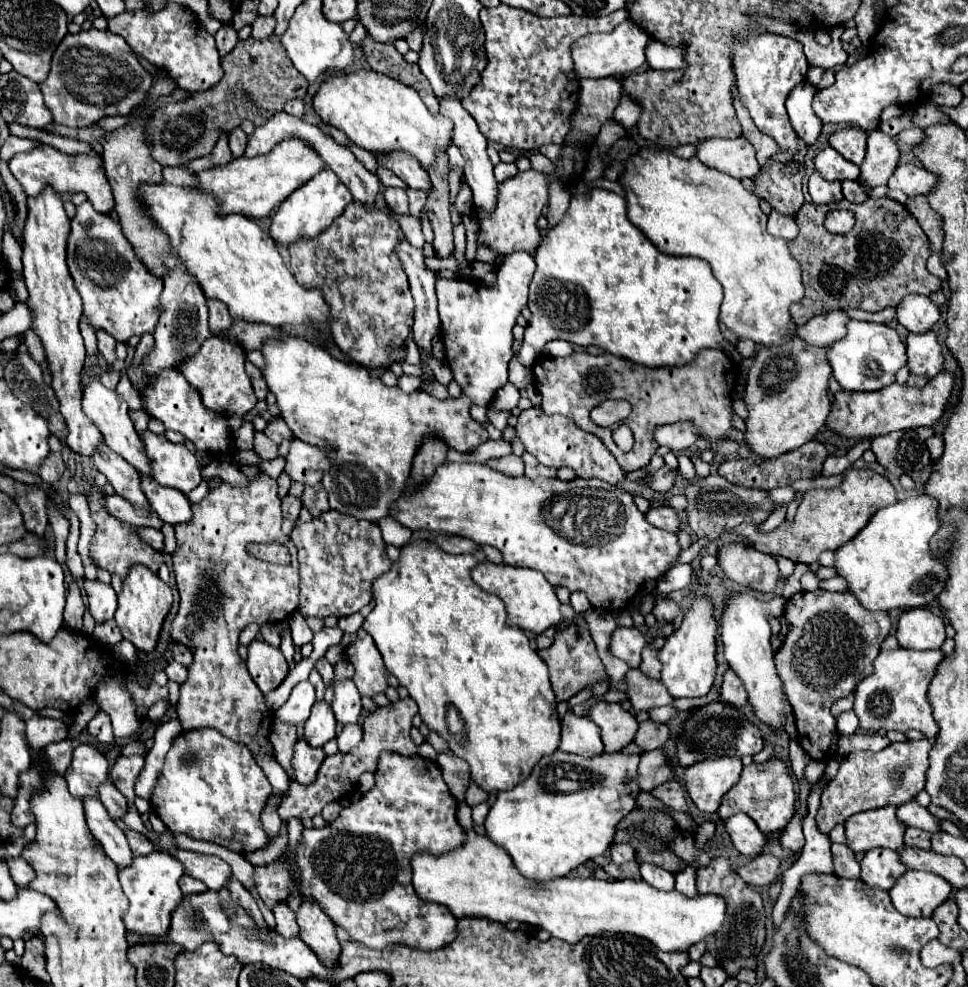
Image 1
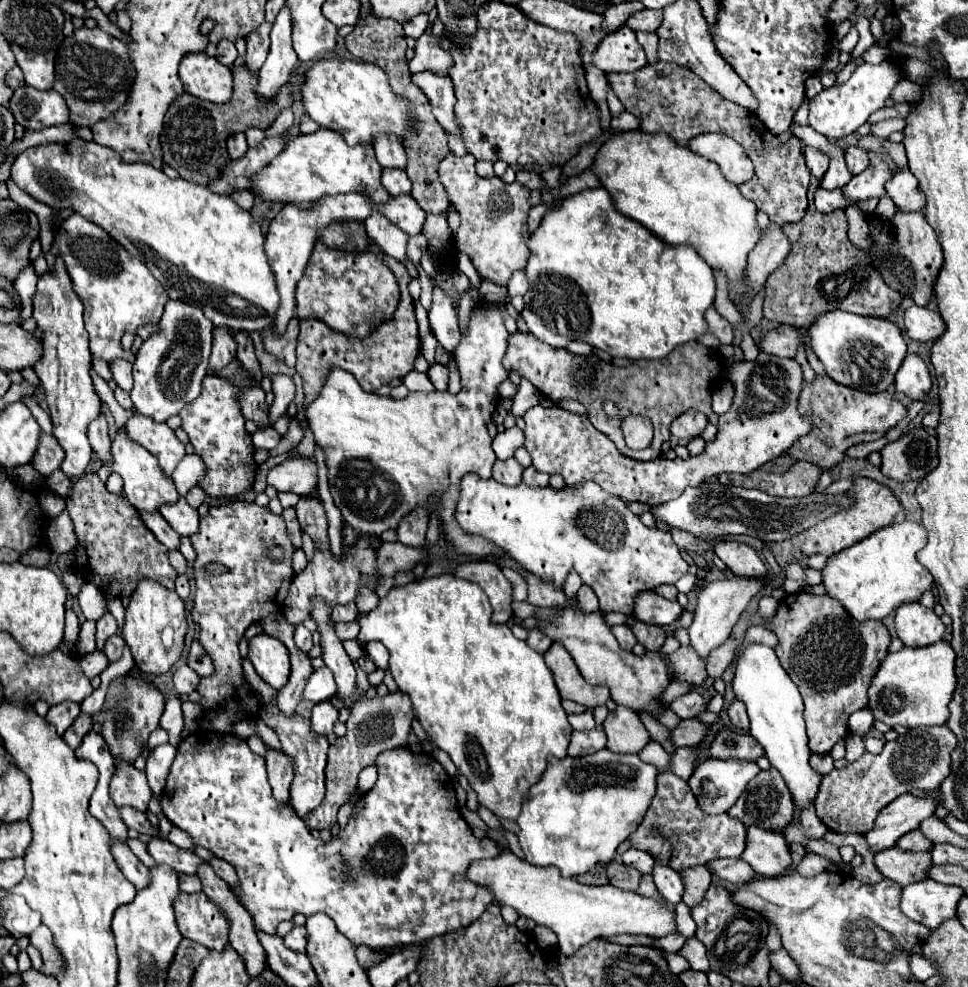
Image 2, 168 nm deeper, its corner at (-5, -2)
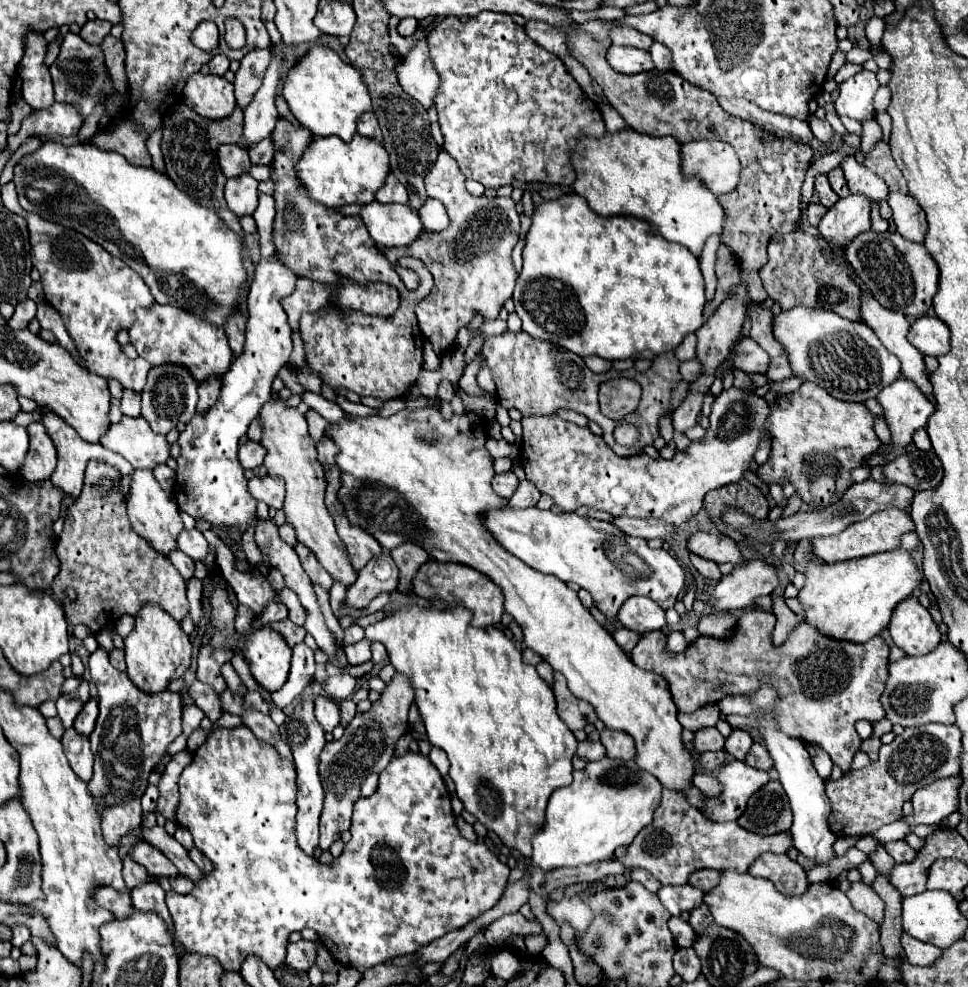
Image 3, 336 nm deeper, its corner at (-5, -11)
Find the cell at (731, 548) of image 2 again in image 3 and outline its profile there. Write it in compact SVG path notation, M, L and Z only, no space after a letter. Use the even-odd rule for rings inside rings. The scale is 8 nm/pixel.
M695 533L689 537L687 547L691 553L711 559L715 563L731 563L735 567L745 565L745 559L737 547L737 543L731 537L719 535L717 533Z

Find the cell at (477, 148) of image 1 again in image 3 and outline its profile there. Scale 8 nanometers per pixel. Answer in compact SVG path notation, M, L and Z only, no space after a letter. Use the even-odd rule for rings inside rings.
M419 41L409 55L397 67L399 85L407 95L419 101L425 109L435 105L435 95L439 91L439 75L427 55L427 43Z

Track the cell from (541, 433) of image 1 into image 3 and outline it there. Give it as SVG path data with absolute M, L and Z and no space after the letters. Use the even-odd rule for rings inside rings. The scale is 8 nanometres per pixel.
M731 387L725 389L711 407L711 425L707 429L705 439L693 441L691 447L683 453L677 451L675 459L651 459L649 455L635 455L635 457L619 457L615 455L607 443L593 435L587 427L577 427L575 423L563 421L559 417L523 417L523 447L521 447L521 465L525 467L527 479L531 479L541 493L553 497L555 505L563 511L575 511L579 505L587 505L599 511L631 517L661 517L675 525L681 525L695 517L703 507L703 497L707 491L737 483L745 477L755 461L755 453L765 439L771 439L767 431L767 417L771 415L771 403L767 403L761 395L757 395L755 387L739 389Z

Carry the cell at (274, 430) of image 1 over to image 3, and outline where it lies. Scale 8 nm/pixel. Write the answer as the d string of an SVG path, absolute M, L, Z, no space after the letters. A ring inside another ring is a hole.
M247 441L245 445L241 445L239 461L241 461L243 469L255 469L255 467L263 465L263 459L265 459L265 449L261 443Z

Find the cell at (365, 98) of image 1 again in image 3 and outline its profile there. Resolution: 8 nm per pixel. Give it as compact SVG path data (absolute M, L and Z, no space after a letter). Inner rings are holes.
M315 45L287 75L281 91L291 113L313 135L337 135L349 143L357 135L357 121L365 113L373 113L373 103L363 75L349 63L341 61L335 51L325 45Z

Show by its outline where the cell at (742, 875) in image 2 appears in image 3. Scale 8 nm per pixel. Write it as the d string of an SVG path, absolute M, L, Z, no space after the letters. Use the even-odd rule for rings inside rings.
M699 869L689 879L689 883L693 887L703 889L705 893L711 891L711 889L715 889L715 885L719 885L719 881L721 881L721 871L717 871L717 869Z

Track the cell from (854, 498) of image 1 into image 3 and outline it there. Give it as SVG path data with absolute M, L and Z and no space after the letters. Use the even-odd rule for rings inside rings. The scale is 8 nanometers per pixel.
M889 507L883 509L859 523L849 525L847 529L843 529L837 535L829 535L829 537L815 537L811 539L811 551L815 557L819 557L825 563L837 563L837 561L847 561L847 559L855 559L855 557L865 557L865 555L873 555L873 553L881 553L881 551L891 551L899 545L899 537L907 531L913 531L913 521L909 519L909 515L897 507Z

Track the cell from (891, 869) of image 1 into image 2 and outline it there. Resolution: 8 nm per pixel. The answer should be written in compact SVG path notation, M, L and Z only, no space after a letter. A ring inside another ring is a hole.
M891 848L875 854L875 864L885 878L907 886L927 878L927 870L931 868L931 850L903 852L899 848Z

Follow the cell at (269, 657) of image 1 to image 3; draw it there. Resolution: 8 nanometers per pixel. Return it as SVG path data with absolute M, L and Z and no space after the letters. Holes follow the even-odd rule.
M257 629L245 643L245 661L255 681L267 691L279 691L287 681L291 649L273 629Z

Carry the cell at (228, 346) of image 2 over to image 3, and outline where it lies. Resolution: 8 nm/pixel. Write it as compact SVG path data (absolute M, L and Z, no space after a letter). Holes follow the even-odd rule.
M213 375L207 381L199 383L199 403L197 403L197 411L199 413L209 409L217 401L219 389L221 389L221 379L217 375Z

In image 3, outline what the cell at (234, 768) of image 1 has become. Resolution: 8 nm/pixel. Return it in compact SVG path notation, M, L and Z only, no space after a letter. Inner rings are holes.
M245 725L235 727L235 729L221 729L221 731L215 731L207 737L207 741L193 753L193 761L183 769L183 773L179 777L179 795L181 795L181 799L179 799L179 805L177 805L175 821L177 821L177 825L185 827L193 835L195 847L207 859L213 861L215 871L211 875L205 875L205 879L199 881L189 895L179 895L175 891L167 893L167 907L169 907L169 913L171 913L173 923L175 923L175 939L189 953L217 957L225 971L239 971L243 959L249 953L255 953L271 969L277 969L285 961L285 947L287 947L289 935L293 931L303 931L305 927L317 931L323 945L331 951L331 955L339 963L343 963L345 967L355 967L359 971L365 971L365 969L369 969L373 965L379 965L379 963L385 963L385 961L389 961L397 955L411 955L419 947L429 945L431 941L443 937L449 931L463 929L475 917L479 917L487 909L493 909L497 905L497 901L501 899L505 887L507 887L509 867L505 863L501 863L497 859L497 855L493 851L489 851L489 847L485 843L467 841L459 833L459 829L455 825L451 801L449 801L449 791L447 791L437 767L427 757L423 757L421 753L411 753L409 751L403 757L393 757L391 763L387 765L387 769L383 769L383 773L379 773L377 791L371 797L365 797L365 799L361 797L355 803L353 819L351 819L351 841L345 843L343 853L337 859L333 859L329 865L317 861L313 855L303 853L297 845L297 837L295 837L295 813L297 813L297 805L295 805L295 765L291 761L283 761L271 745L265 745L265 743L257 741L255 735L251 733L251 729L247 729Z

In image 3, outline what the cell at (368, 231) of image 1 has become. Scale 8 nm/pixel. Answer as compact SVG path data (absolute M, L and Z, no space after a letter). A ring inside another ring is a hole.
M339 275L335 285L323 285L323 283L307 279L307 277L299 277L297 289L293 291L293 295L283 299L283 309L289 317L291 329L295 331L303 313L317 313L317 311L323 311L327 307L337 307L341 311L361 311L365 315L391 317L399 309L399 301L401 301L399 291L387 283L381 283L381 281L369 281L369 283L361 285L357 281L351 281L349 277Z

